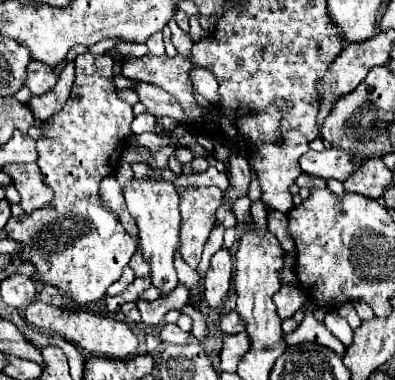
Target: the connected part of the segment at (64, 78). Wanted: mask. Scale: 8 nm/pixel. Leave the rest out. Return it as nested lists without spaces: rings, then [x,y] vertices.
[[[67,64],[61,74],[59,74],[59,80],[55,84],[53,90],[49,90],[47,94],[43,96],[33,96],[27,104],[35,116],[35,120],[47,120],[53,116],[53,112],[61,110],[61,106],[65,106],[69,94],[71,94],[71,88],[73,88],[73,82],[75,82],[75,66],[73,64]]]

